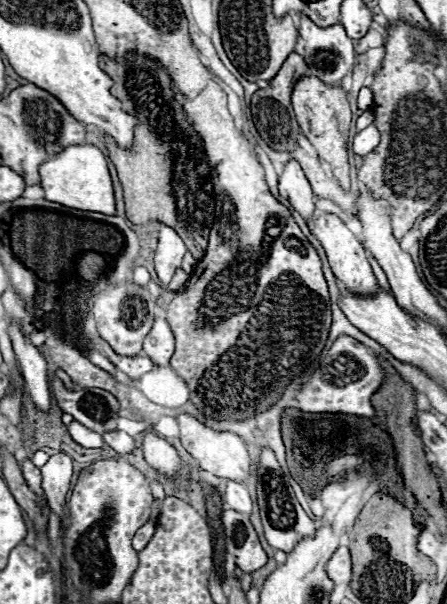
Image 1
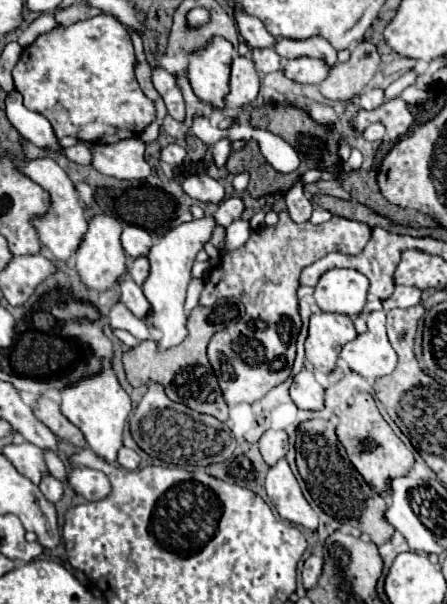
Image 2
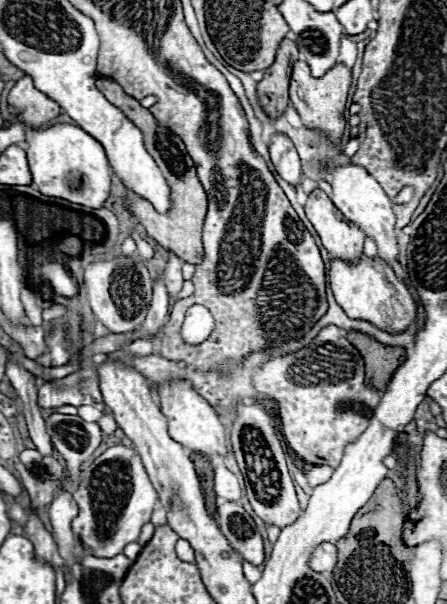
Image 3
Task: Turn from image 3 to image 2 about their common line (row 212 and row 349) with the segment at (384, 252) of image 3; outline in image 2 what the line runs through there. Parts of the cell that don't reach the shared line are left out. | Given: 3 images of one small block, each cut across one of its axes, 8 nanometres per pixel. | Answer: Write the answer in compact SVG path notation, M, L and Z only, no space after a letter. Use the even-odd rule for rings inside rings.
M370 312L366 322L368 332L348 342L342 348L340 358L366 380L376 380L390 374L396 368L398 358L386 336L386 312Z

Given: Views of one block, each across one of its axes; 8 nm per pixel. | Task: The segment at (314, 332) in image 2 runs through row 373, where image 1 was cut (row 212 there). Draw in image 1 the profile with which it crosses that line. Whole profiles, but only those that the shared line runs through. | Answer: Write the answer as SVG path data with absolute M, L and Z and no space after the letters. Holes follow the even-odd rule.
M324 212L322 216L312 218L308 222L308 226L310 226L312 234L324 246L328 262L330 262L330 268L332 268L334 276L342 282L344 288L348 288L348 290L352 290L356 294L374 294L374 290L378 290L376 278L372 274L372 268L370 268L368 260L366 260L366 250L360 246L360 242L356 240L356 236L346 228L346 224L338 216Z

